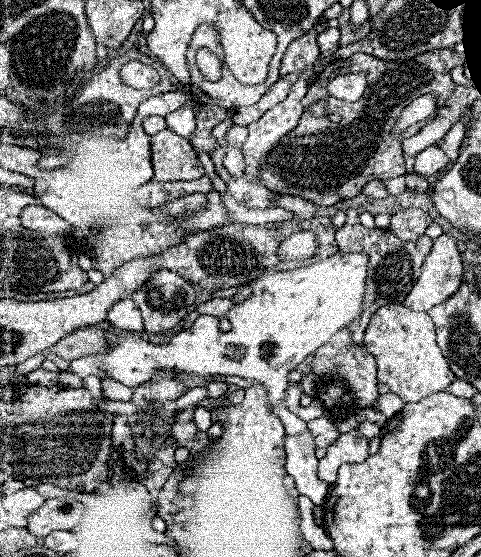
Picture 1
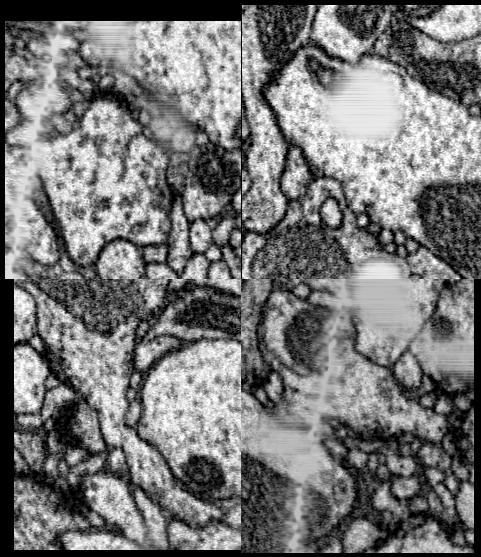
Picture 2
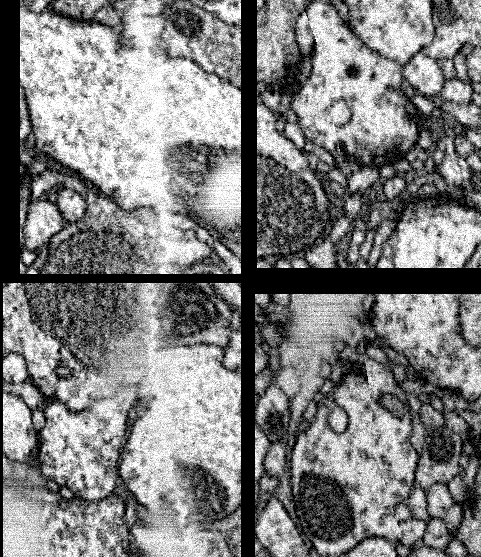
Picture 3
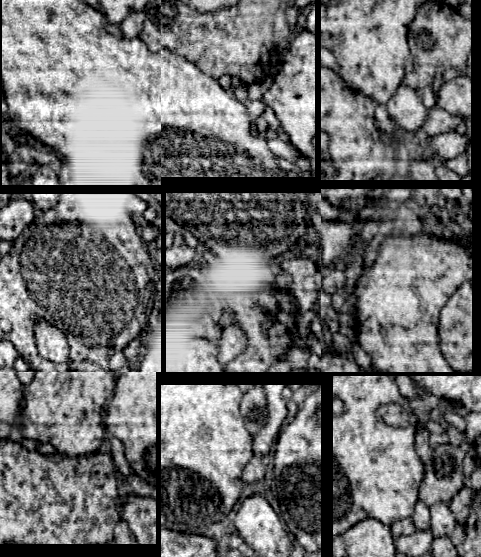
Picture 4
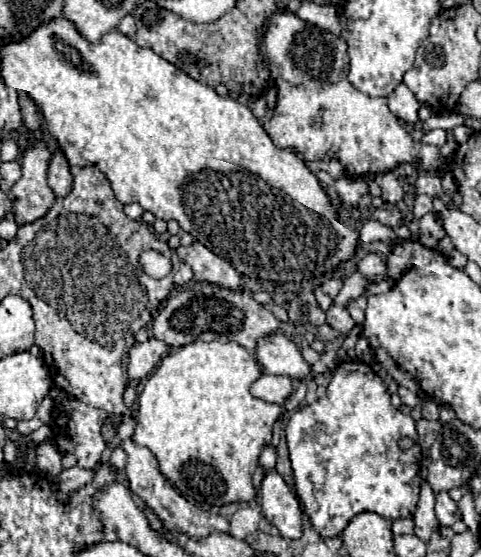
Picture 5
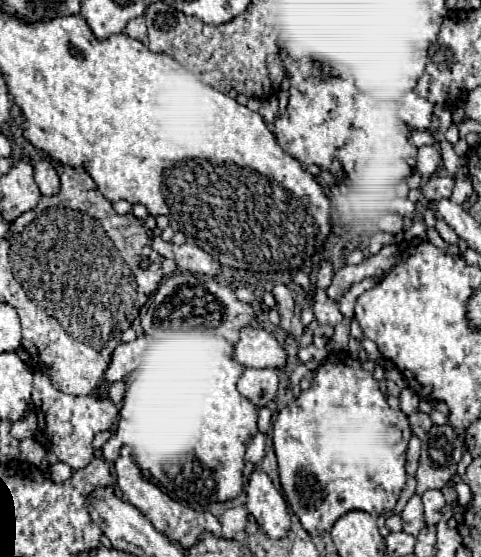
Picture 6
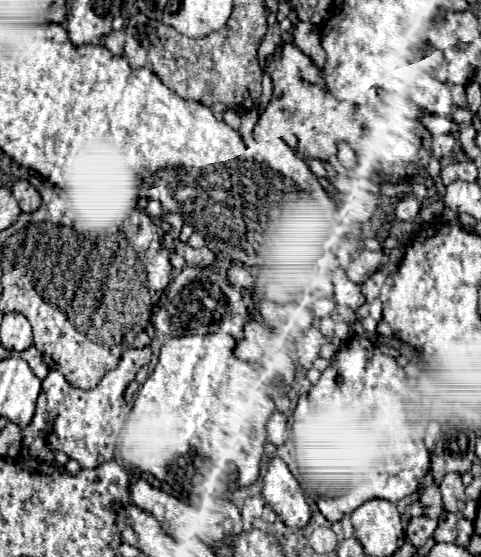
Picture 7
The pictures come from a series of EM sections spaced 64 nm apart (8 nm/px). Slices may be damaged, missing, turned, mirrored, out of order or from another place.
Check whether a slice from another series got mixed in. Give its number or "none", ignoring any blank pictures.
1

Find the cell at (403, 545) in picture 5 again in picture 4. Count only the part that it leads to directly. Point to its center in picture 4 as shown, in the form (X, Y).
(416, 546)

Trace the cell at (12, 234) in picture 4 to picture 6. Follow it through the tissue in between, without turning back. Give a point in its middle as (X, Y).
(19, 195)

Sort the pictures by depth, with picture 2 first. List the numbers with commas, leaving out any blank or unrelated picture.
2, 5, 6, 7, 3, 4

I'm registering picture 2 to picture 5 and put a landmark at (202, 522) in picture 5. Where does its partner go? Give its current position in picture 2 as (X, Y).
(202, 519)

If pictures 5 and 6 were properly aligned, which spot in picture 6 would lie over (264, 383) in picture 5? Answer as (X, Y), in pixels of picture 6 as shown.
(252, 379)

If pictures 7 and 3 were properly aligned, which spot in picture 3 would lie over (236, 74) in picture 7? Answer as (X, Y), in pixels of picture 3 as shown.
(275, 55)

